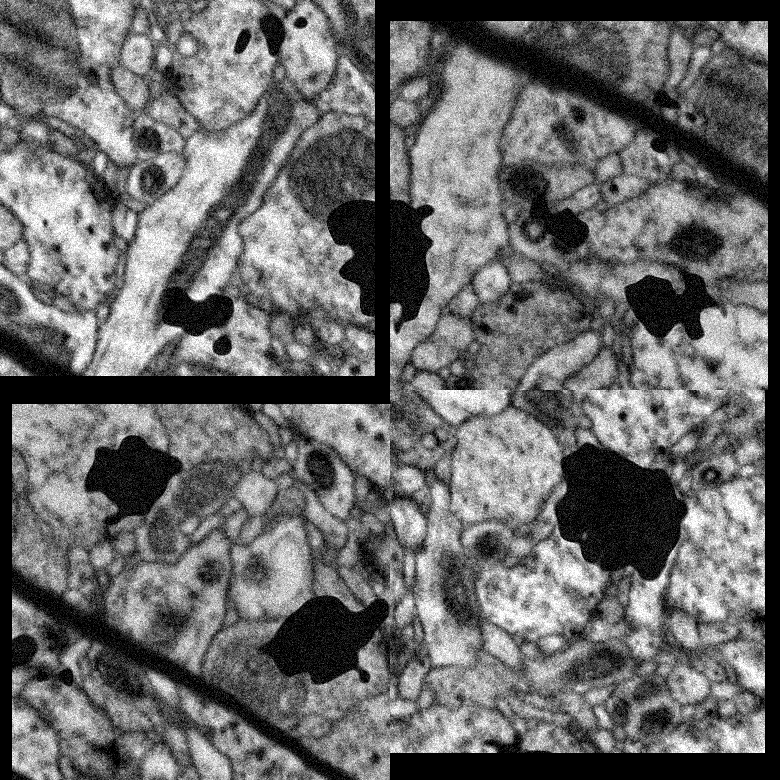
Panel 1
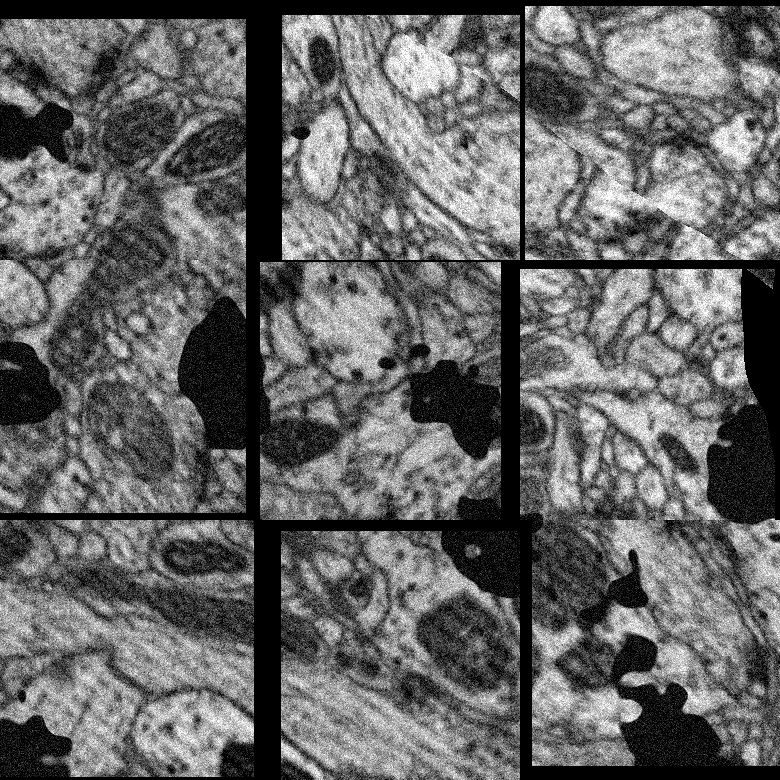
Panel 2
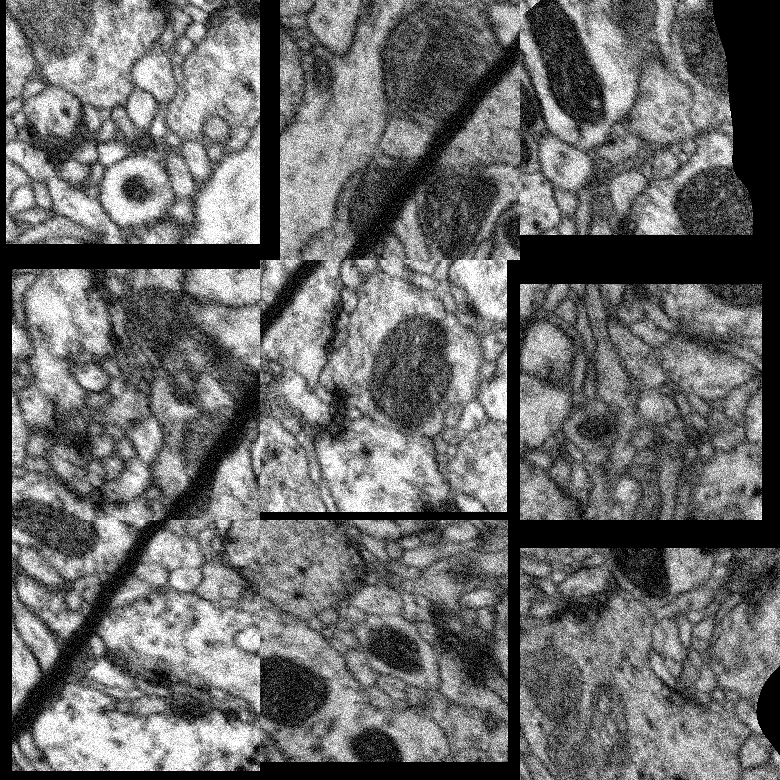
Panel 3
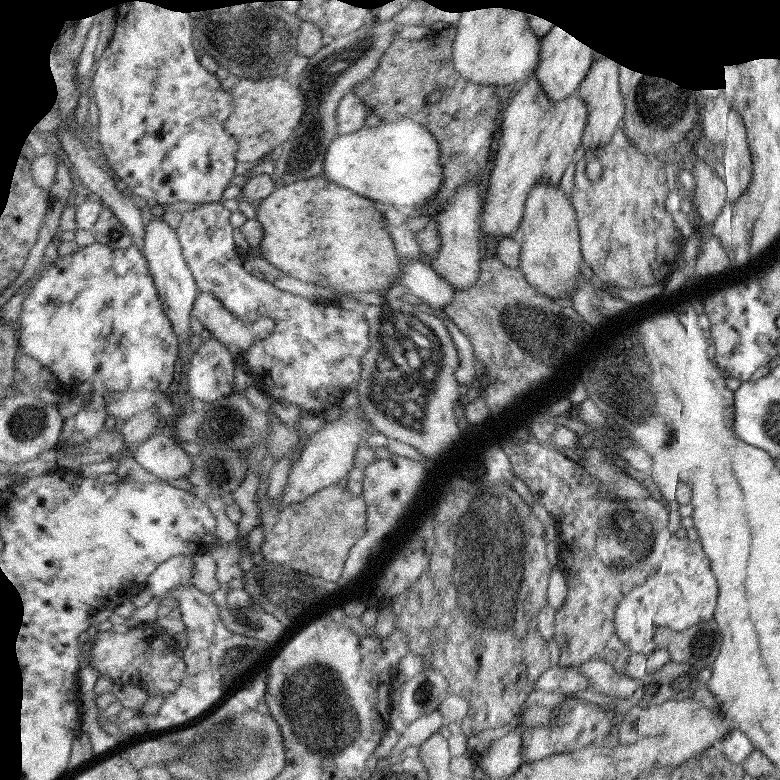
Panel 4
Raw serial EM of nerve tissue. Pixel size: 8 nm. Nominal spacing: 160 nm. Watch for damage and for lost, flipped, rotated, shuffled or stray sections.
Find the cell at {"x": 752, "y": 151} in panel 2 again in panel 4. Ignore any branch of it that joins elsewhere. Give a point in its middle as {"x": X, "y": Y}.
{"x": 177, "y": 288}

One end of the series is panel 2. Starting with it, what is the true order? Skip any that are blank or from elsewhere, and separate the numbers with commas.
2, 4, 1, 3

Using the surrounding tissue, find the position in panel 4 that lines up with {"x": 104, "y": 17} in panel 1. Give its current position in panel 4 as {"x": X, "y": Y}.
{"x": 732, "y": 110}

